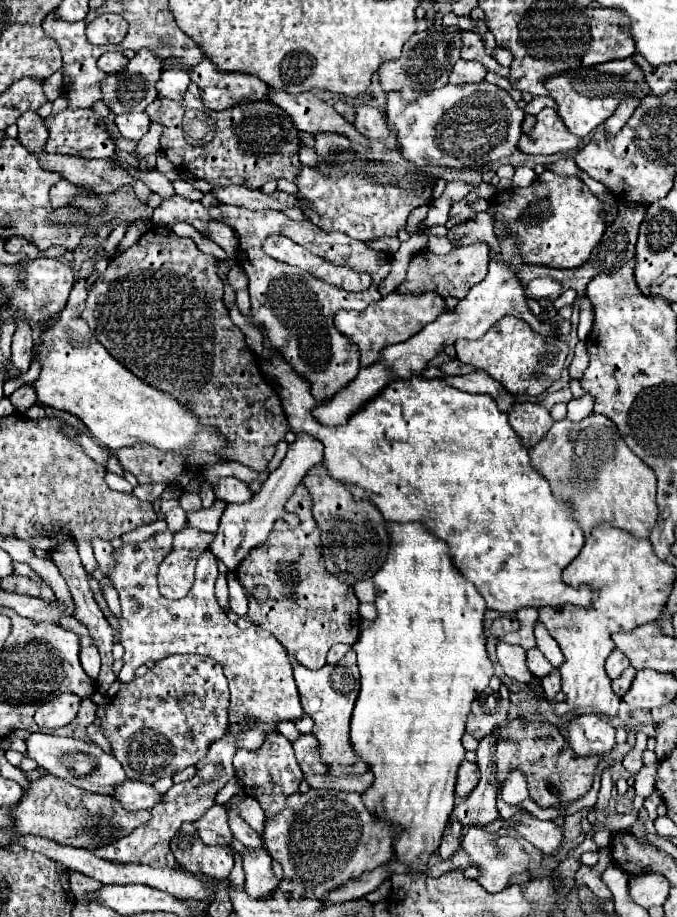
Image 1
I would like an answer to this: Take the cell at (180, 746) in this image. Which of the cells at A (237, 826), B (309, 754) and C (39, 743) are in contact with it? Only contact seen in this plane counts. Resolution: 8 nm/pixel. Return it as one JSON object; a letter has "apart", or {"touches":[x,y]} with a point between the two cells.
{"A":"apart","B":"apart","C":{"touches":[120,764]}}

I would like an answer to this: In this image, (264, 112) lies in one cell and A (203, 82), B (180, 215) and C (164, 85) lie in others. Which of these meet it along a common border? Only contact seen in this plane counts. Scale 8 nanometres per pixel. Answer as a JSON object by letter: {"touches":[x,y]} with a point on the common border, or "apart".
{"A":{"touches":[236,103]},"B":"apart","C":{"touches":[175,99]}}

